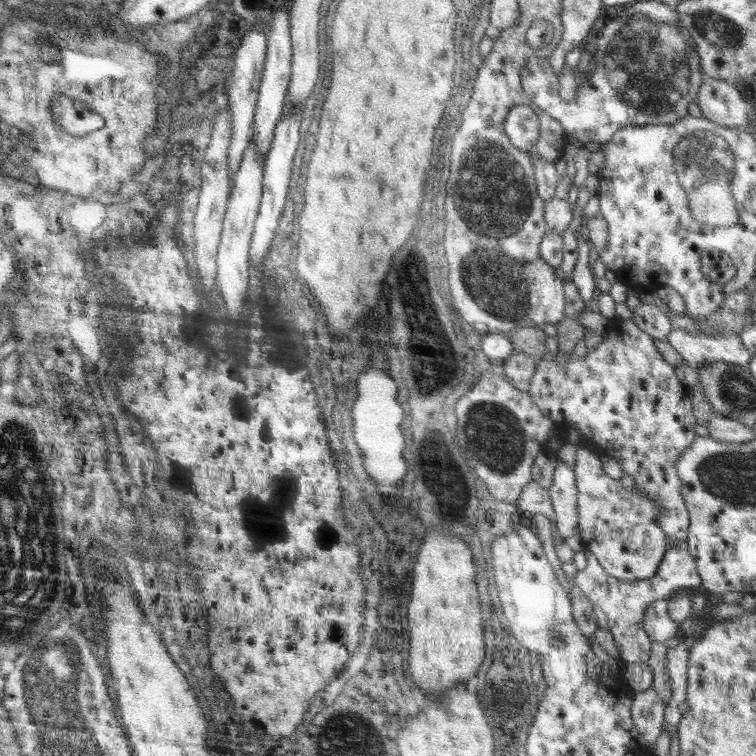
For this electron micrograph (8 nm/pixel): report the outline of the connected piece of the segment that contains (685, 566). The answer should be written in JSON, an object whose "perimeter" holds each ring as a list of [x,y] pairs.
{"perimeter":[[[676,542],[676,547],[668,546],[658,570],[654,573],[652,578],[639,580],[639,581],[626,581],[610,576],[597,561],[593,552],[586,550],[587,565],[582,570],[578,569],[576,575],[571,577],[572,585],[579,588],[582,594],[588,597],[588,600],[593,604],[593,609],[597,618],[597,626],[600,629],[609,631],[613,636],[616,643],[617,650],[619,651],[618,659],[622,660],[625,664],[635,662],[646,662],[652,652],[652,641],[649,636],[643,631],[643,620],[646,609],[657,600],[667,600],[676,595],[684,588],[698,588],[701,586],[701,578],[698,576],[696,565],[693,556],[689,553],[685,542]]]}

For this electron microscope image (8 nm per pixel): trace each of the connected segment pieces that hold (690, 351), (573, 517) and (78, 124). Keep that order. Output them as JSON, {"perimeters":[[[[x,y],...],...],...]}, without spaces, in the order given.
{"perimeters":[[[[672,328],[665,340],[676,349],[684,362],[695,369],[712,362],[746,367],[751,360],[750,352],[742,345],[739,336],[706,336]]],[[[557,461],[553,483],[549,486],[549,495],[556,516],[558,536],[565,540],[574,535],[579,526],[577,513],[577,484],[572,468],[562,461]]],[[[55,94],[53,102],[51,106],[53,119],[57,125],[62,126],[64,132],[72,136],[84,136],[105,125],[103,116],[92,112],[78,98],[70,100],[65,94]]]]}

